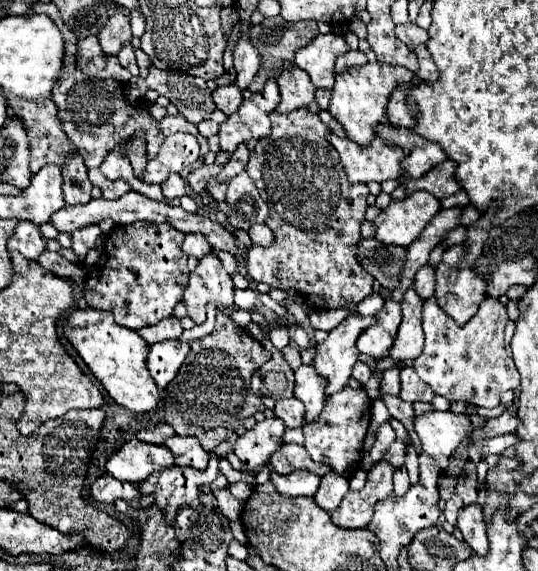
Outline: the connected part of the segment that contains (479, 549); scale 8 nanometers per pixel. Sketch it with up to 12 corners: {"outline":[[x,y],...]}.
{"outline":[[482,508],[460,510],[458,528],[474,554],[488,554]]}

